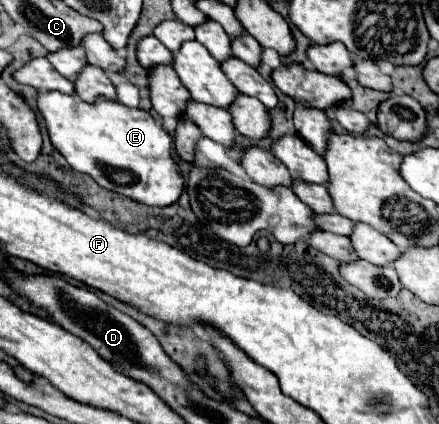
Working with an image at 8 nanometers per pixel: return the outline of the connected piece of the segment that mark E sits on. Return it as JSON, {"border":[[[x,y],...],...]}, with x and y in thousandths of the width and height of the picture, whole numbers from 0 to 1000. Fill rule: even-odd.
{"border":[[[91,217],[87,255],[105,283],[118,340],[173,406],[200,410],[232,443],[333,486],[405,476],[419,448],[419,415],[392,373],[392,325],[337,264],[237,231],[200,245],[173,222],[155,226],[141,217]]]}

